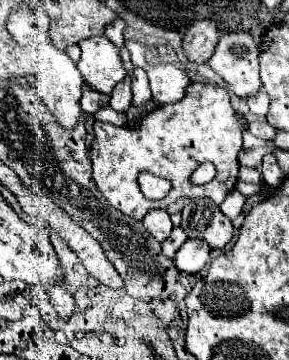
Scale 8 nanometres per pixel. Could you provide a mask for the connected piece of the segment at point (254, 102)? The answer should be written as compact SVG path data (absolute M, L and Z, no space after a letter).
M260 90L256 96L250 96L248 98L248 108L250 108L252 114L264 118L266 112L268 112L268 94L264 90Z

